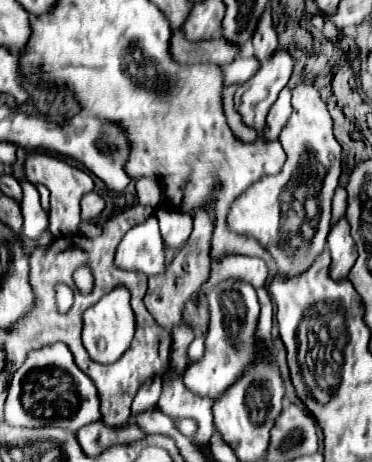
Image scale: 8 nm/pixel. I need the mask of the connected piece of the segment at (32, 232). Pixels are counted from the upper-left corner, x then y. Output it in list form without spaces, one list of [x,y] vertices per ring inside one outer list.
[[[26,179],[20,181],[24,187],[22,199],[22,215],[24,215],[24,235],[30,239],[38,239],[42,231],[48,227],[48,213],[40,207],[40,195],[33,184]]]

